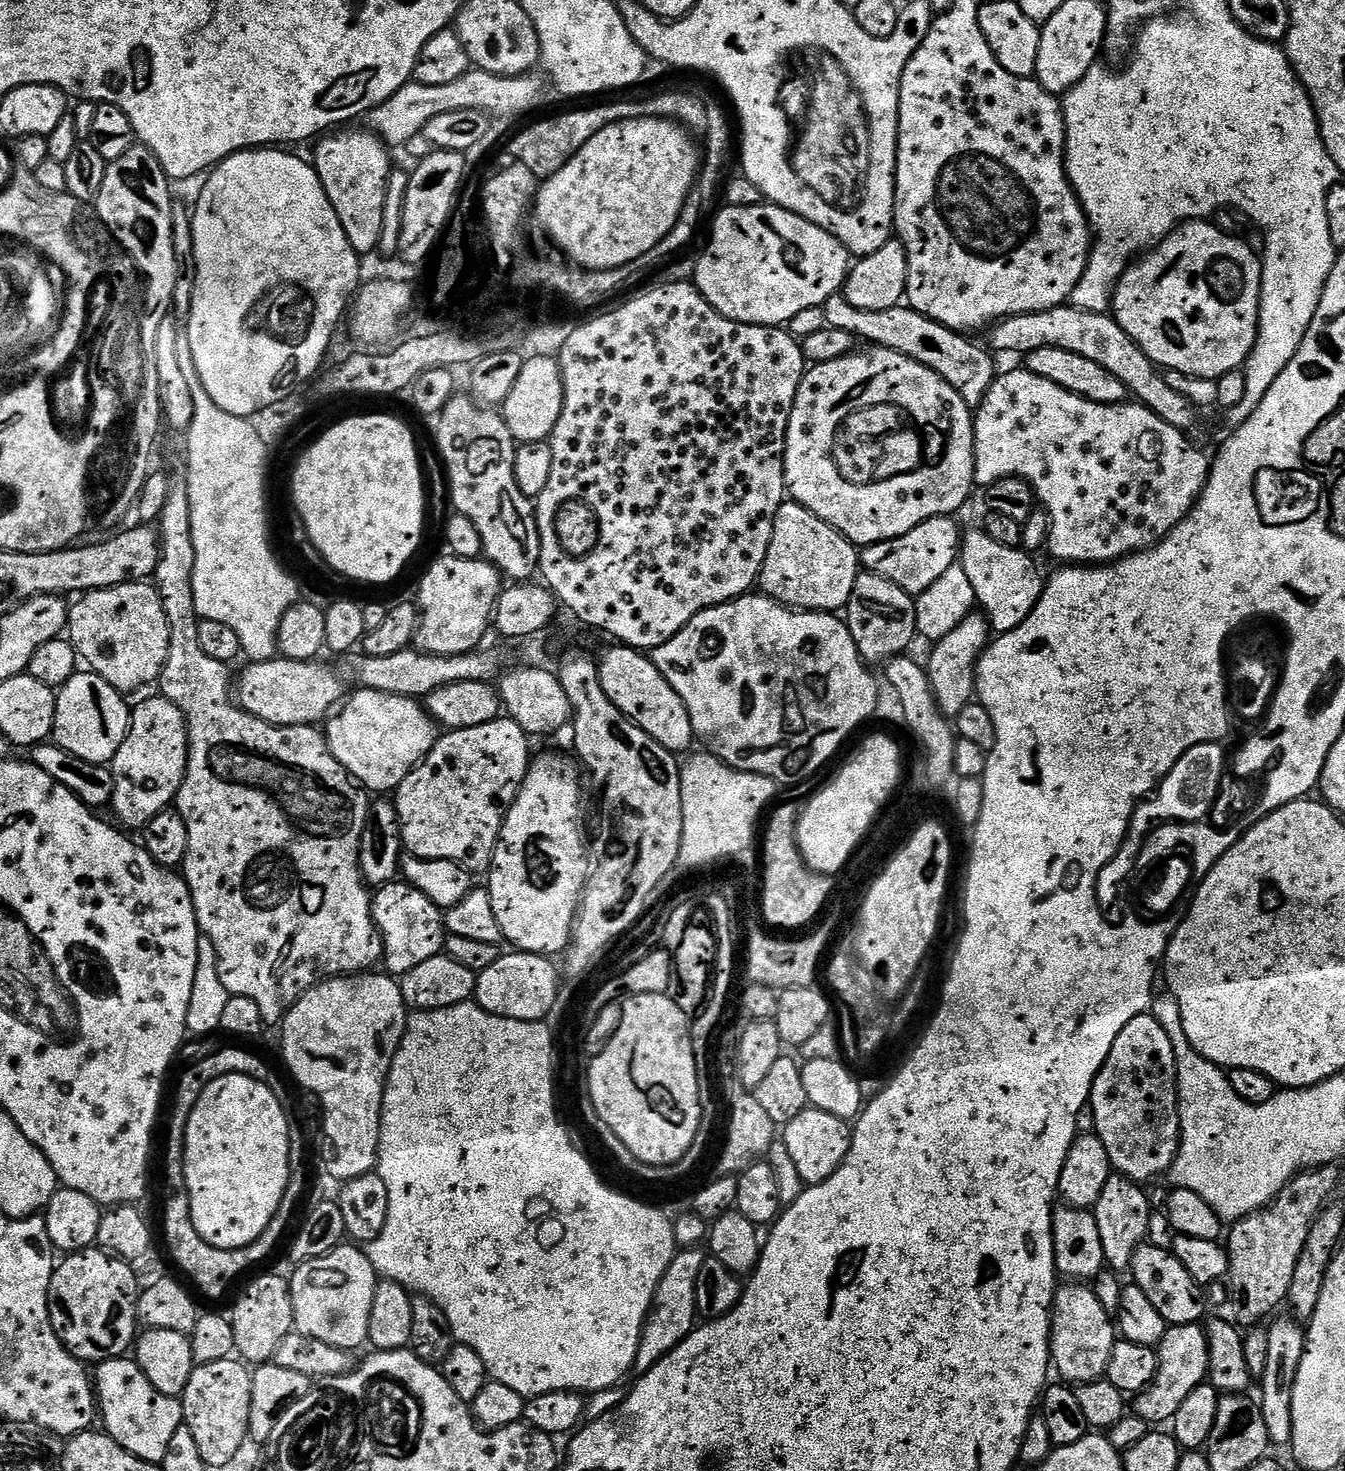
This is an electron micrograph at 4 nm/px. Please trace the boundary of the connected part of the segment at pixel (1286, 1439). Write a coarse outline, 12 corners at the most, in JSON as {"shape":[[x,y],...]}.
{"shape":[[1295,1319],[1267,1325],[1258,1400],[1271,1443],[1294,1434],[1294,1382],[1306,1339]]}

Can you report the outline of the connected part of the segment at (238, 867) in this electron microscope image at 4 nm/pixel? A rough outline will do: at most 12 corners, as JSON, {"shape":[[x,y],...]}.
{"shape":[[187,487],[160,515],[188,717],[182,875],[229,996],[279,1025],[381,963],[370,796],[199,645]]}

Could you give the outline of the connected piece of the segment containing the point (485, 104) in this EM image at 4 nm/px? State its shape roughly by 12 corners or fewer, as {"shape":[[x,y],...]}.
{"shape":[[473,67],[446,86],[403,84],[366,113],[393,149],[438,114],[493,118],[540,100],[535,75],[495,76]]}

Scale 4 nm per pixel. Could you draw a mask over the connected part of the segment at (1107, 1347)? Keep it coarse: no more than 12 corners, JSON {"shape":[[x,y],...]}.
{"shape":[[1087,1283],[1057,1287],[1050,1360],[1061,1381],[1105,1379],[1118,1328]]}

